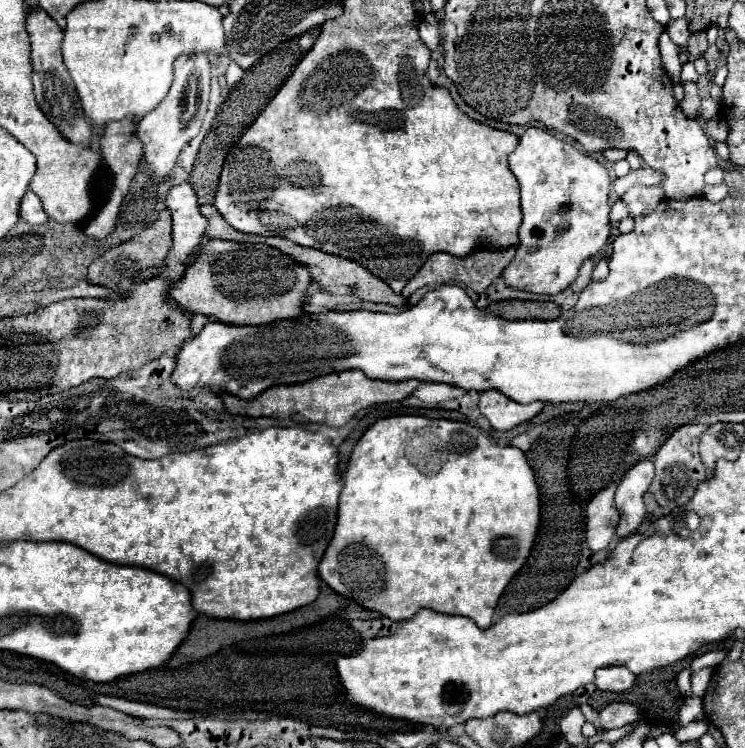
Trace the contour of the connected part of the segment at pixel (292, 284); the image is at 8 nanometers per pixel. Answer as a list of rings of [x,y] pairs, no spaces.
[[[204,240],[202,254],[188,266],[184,278],[172,286],[170,298],[188,312],[212,316],[226,324],[260,326],[304,314],[310,282],[310,268],[292,260],[278,248],[266,244]]]

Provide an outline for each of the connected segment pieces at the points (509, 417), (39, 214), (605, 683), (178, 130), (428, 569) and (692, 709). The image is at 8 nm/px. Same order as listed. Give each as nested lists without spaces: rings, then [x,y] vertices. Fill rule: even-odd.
[[[486,390],[480,394],[478,406],[480,406],[480,412],[490,420],[494,430],[506,432],[534,418],[542,410],[544,402],[538,400],[530,404],[518,404],[514,400],[508,400],[508,396],[504,396],[498,390]]]
[[[32,190],[26,192],[26,198],[20,204],[20,218],[24,218],[28,224],[34,224],[34,226],[48,222],[48,216],[42,208],[42,202]]]
[[[610,666],[610,668],[602,668],[596,672],[596,680],[594,684],[600,690],[608,690],[608,692],[624,692],[630,690],[634,686],[636,676],[622,666]]]
[[[206,54],[180,56],[174,62],[174,82],[168,96],[158,104],[142,124],[138,124],[136,138],[144,144],[142,162],[146,162],[148,172],[156,178],[164,178],[176,166],[176,158],[184,144],[188,144],[198,132],[206,116],[208,92],[210,92],[210,58]]]
[[[398,414],[380,418],[374,422],[362,438],[356,442],[348,468],[342,478],[342,492],[340,492],[340,504],[338,504],[338,522],[334,528],[334,536],[320,560],[318,572],[322,580],[338,594],[358,602],[360,606],[368,610],[376,610],[382,616],[388,616],[392,620],[408,620],[418,610],[430,608],[440,614],[452,614],[452,616],[466,616],[472,618],[480,628],[488,628],[492,624],[494,608],[508,586],[510,578],[522,568],[526,562],[536,530],[540,524],[540,496],[538,486],[532,474],[532,468],[526,462],[526,456],[520,448],[514,446],[498,446],[492,438],[480,434],[472,424],[468,422],[452,422],[452,420],[430,420],[426,416],[414,416],[414,414]]]
[[[694,696],[694,698],[688,698],[684,704],[682,704],[682,710],[680,710],[680,718],[678,718],[678,722],[674,724],[674,728],[672,728],[672,732],[676,730],[676,728],[680,728],[680,726],[686,726],[686,724],[690,724],[698,714],[702,714],[704,712],[704,706],[702,706],[702,698],[698,698],[698,696]]]

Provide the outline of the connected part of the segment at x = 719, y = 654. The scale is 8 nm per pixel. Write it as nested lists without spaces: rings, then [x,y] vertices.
[[[712,649],[707,651],[703,655],[694,657],[691,662],[691,673],[694,674],[697,671],[706,668],[706,667],[715,667],[718,666],[721,661],[725,658],[728,649]]]

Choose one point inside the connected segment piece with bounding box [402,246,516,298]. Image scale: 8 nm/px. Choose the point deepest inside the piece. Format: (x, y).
(478, 270)

